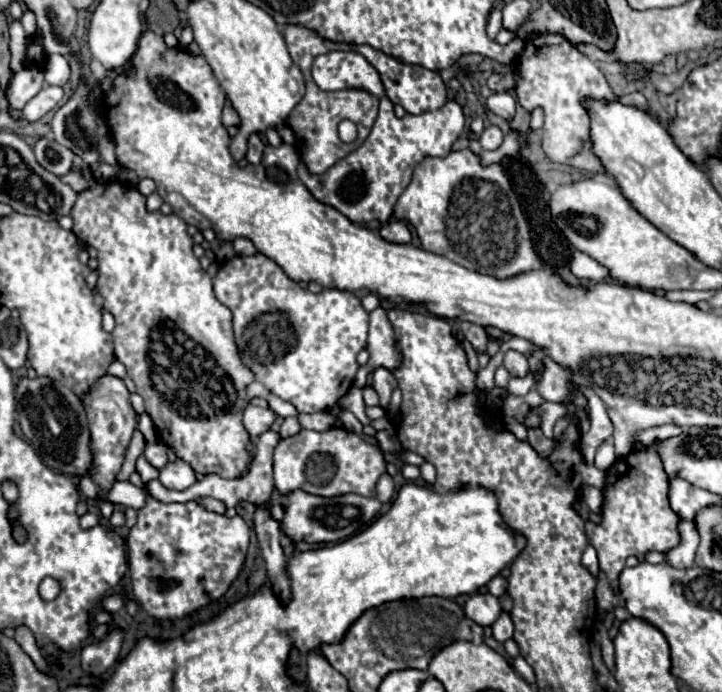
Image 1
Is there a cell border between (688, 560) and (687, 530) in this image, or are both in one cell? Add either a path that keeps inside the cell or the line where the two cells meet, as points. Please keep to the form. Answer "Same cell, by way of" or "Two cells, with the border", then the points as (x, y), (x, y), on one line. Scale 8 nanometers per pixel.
Same cell, by way of (691, 545)

